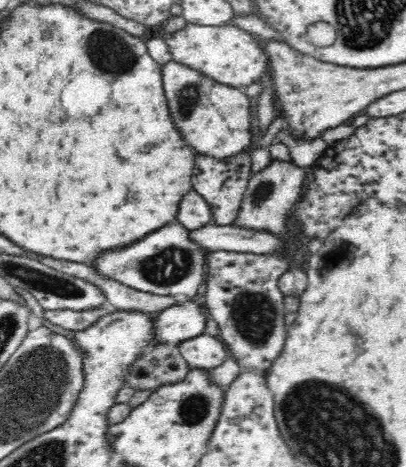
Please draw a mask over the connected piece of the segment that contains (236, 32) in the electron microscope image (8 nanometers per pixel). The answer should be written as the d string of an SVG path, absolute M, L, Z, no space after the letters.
M188 23L183 30L164 39L170 47L172 59L176 62L234 88L248 86L270 71L269 57L258 37L242 30L237 24L209 27Z

